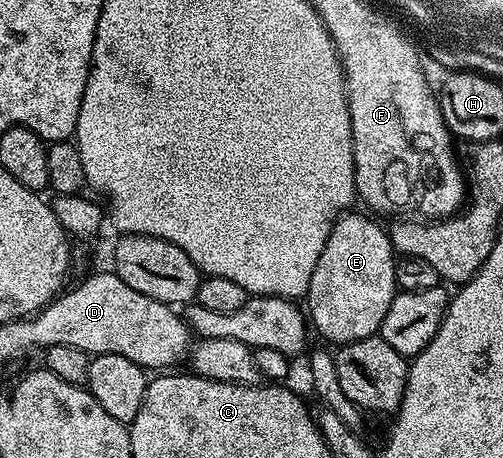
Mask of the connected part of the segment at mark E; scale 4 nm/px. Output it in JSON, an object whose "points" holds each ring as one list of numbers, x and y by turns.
{"points":[[348,211,335,222,333,231,329,231,329,239,321,251,321,259,317,259,317,267,309,279,309,287,305,298,305,309,309,314,310,324,327,341,335,341,336,346,346,345,349,341,360,341,378,334,381,323,385,319,385,311,389,311,389,303,395,298,395,263,397,254,391,244,391,234,382,229,376,218,362,217,356,211]]}

